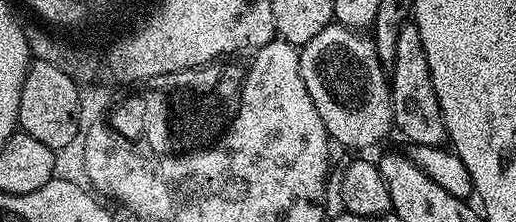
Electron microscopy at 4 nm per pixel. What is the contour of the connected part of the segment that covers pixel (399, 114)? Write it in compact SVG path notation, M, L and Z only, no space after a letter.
M407 22L400 29L396 42L396 61L390 70L390 96L397 132L401 132L410 145L441 145L447 140L444 115L440 111L440 99L436 99L436 87L432 87L432 75L428 71L428 59L424 55L424 43L414 22Z

